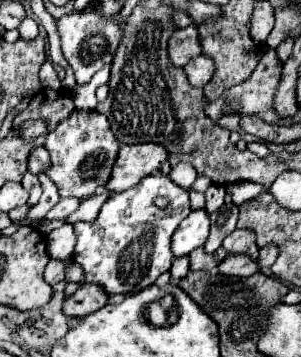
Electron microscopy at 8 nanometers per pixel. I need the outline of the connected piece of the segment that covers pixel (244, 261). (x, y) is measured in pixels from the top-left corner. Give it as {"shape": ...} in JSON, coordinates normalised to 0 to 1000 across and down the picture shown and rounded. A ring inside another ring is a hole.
{"shape":[[[751,717],[724,745],[731,768],[791,773],[791,779],[824,779],[844,762],[857,762],[857,751],[864,751],[857,728],[831,728],[831,717]]]}

